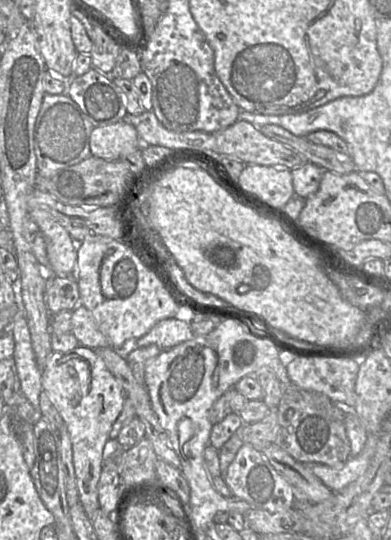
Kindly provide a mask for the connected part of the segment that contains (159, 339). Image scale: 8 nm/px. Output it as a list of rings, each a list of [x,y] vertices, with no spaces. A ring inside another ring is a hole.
[[[168,318],[156,323],[142,337],[126,341],[118,350],[123,354],[128,354],[137,348],[151,345],[156,345],[161,350],[169,350],[182,342],[192,340],[194,337],[189,323]]]

